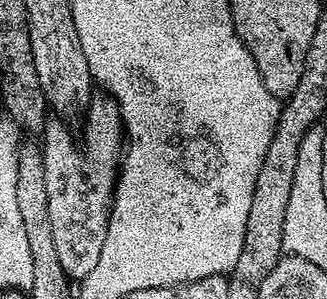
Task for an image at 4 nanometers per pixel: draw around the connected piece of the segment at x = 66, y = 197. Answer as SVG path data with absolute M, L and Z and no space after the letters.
M92 97L83 120L83 154L75 151L71 134L63 127L66 125L62 121L48 121L41 131L45 193L49 196L53 241L57 257L61 259L61 268L72 280L86 279L87 274L97 268L97 259L101 257L101 247L105 245L105 232L111 219L111 201L115 199L121 159L125 153L125 131L119 105L114 98Z

